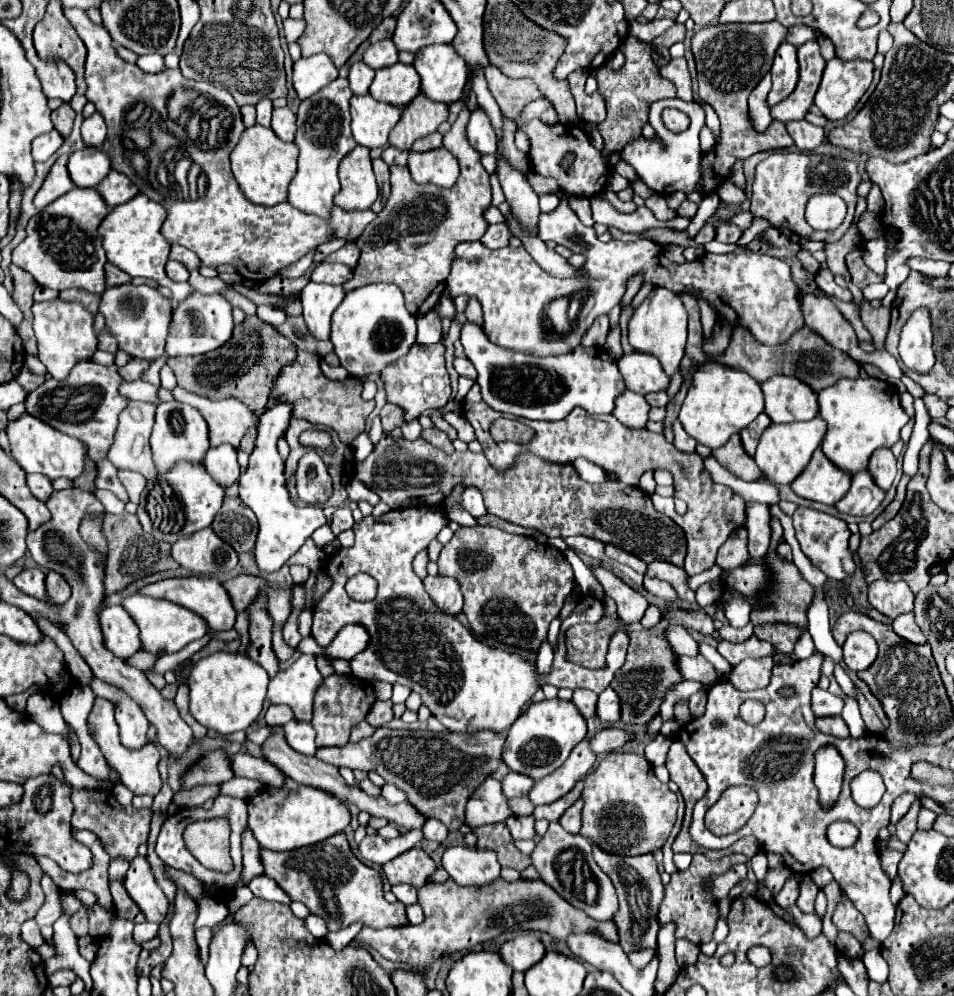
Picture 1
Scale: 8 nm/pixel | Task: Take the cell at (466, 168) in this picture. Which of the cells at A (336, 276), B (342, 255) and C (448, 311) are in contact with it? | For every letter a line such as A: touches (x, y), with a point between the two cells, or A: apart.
A: touches (350, 278)
B: touches (359, 255)
C: touches (438, 302)

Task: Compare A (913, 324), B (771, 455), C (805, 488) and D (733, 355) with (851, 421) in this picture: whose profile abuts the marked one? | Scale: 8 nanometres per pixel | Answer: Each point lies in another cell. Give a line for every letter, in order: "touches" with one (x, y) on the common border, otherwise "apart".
A: apart
B: touches (826, 429)
C: touches (835, 464)
D: touches (837, 381)

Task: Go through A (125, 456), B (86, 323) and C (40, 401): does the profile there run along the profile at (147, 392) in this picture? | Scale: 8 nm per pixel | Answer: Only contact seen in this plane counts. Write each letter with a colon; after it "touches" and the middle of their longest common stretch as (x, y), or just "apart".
A: touches (144, 401)
B: apart
C: touches (119, 391)

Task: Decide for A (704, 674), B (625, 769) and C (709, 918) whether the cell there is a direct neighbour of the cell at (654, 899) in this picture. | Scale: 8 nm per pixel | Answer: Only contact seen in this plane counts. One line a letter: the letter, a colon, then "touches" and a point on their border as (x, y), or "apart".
A: apart
B: touches (618, 854)
C: touches (659, 907)

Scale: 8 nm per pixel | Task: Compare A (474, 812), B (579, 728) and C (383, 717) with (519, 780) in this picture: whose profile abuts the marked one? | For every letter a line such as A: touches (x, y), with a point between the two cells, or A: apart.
A: touches (503, 791)
B: touches (523, 774)
C: apart

